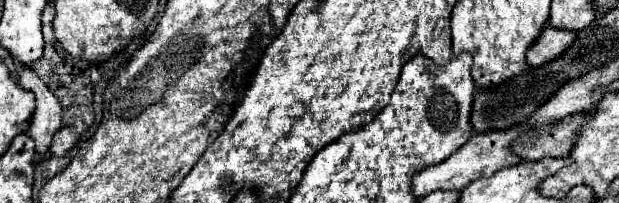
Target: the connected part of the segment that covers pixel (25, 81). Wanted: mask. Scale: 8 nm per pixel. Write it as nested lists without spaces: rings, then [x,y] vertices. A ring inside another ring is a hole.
[[[20,65],[18,75],[20,85],[36,95],[36,111],[26,135],[34,139],[36,161],[40,163],[48,157],[46,153],[52,145],[52,135],[62,127],[62,107],[56,95],[44,85],[44,81],[34,71],[28,71],[28,67]]]

